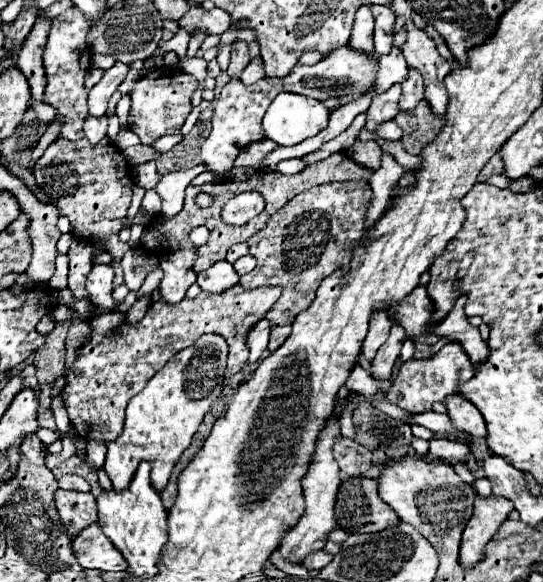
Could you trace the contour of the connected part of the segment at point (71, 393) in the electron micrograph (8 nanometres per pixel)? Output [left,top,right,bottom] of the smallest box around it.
[63,286,281,442]

